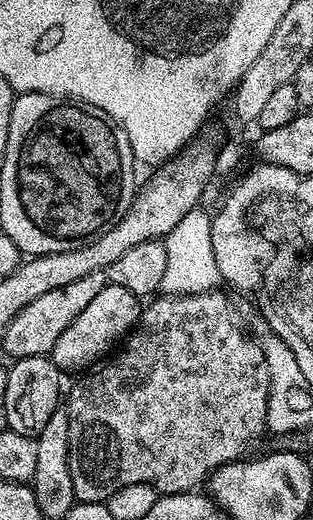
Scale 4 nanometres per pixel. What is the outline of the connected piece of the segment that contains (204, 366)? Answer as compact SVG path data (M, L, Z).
M214 288L205 290L202 294L162 293L160 296L154 297L148 303L150 306L146 305L142 309L141 317L137 319L136 326L133 327L128 337L124 339L120 349L104 365L97 368L102 368L102 370L94 369L82 377L86 377L82 382L75 383L70 390L68 387L67 409L69 412L69 427L71 428L69 467L71 468L73 497L77 502L104 503L109 500L105 498L111 497L112 494L117 494L120 490L127 489L128 486L137 485L154 486L155 489L161 490L157 492L162 495L187 494L196 491L200 487L197 485L201 481L202 485L221 466L226 466L228 462L242 461L250 453L248 450L260 440L261 433L263 435L266 433L265 421L267 420L267 404L269 403L269 369L265 359L265 349L261 347L260 341L256 337L253 339L241 327L241 318L237 315L237 310L233 307L232 300L227 295L220 294L221 292L220 289Z

